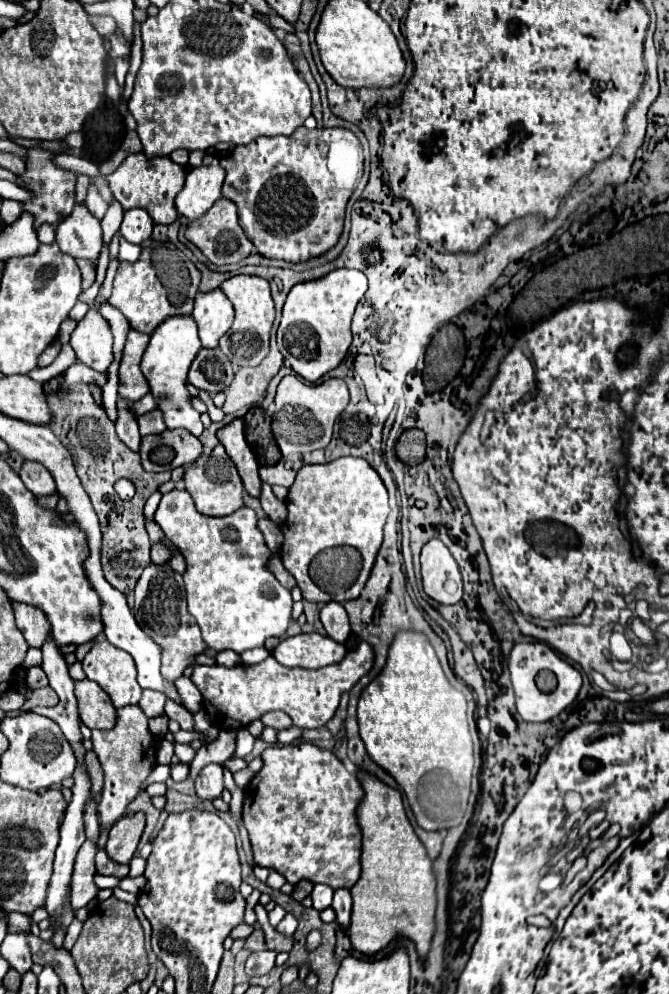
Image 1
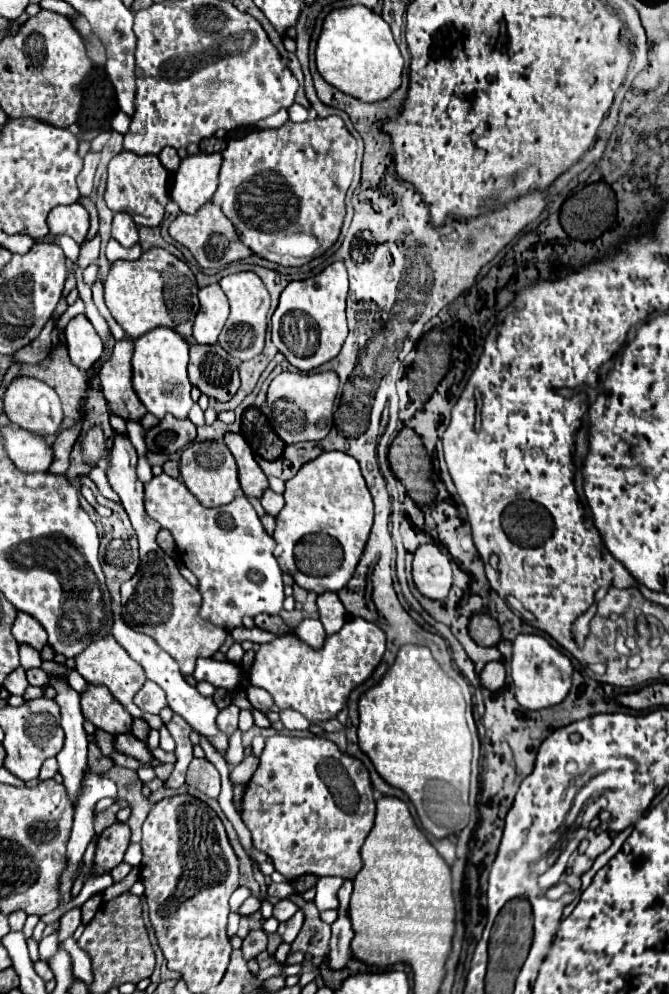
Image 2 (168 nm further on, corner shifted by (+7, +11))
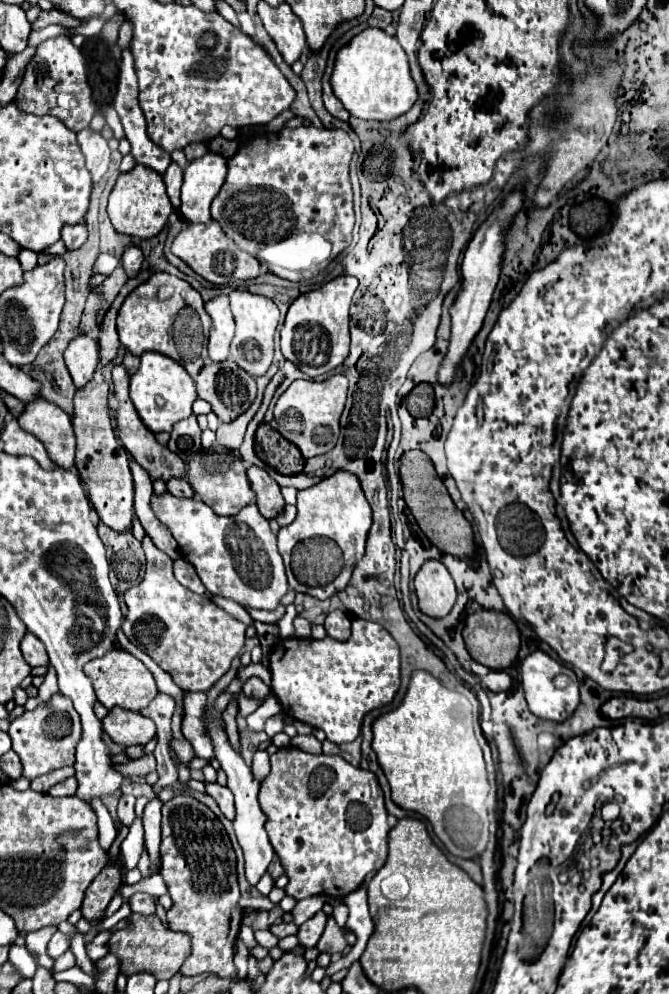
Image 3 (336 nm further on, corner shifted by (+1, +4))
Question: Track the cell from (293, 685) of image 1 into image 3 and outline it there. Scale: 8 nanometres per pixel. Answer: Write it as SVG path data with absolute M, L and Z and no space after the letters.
M363 619L353 621L353 635L347 641L293 637L277 643L269 657L271 691L283 705L283 711L297 721L323 729L327 741L335 745L355 741L363 717L395 699L401 685L399 667L399 645L389 631Z

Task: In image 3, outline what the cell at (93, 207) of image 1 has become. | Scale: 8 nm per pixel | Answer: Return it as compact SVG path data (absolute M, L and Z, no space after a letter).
M85 127L77 133L77 141L79 141L79 147L85 155L85 161L87 161L87 169L91 171L93 175L93 183L97 183L107 167L109 167L109 147L107 147L107 141L103 139L101 133L93 131L91 127Z

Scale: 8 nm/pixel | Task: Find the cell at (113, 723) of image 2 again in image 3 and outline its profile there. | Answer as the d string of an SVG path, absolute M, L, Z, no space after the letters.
M111 709L109 715L103 719L105 733L119 745L147 745L155 737L155 723L147 717L143 717L137 711L125 711L125 709Z

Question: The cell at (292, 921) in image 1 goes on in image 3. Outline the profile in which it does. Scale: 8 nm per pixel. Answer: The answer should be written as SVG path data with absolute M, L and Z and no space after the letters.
M307 897L307 899L301 899L295 909L291 911L293 915L293 923L297 925L303 925L307 919L311 919L317 911L321 911L325 905L325 899L323 897Z

